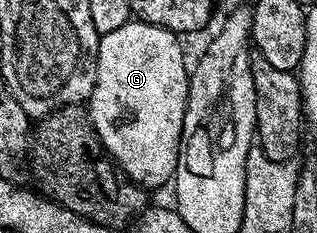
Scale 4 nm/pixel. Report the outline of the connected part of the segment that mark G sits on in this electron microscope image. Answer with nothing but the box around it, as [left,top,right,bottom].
[88,22,190,190]

